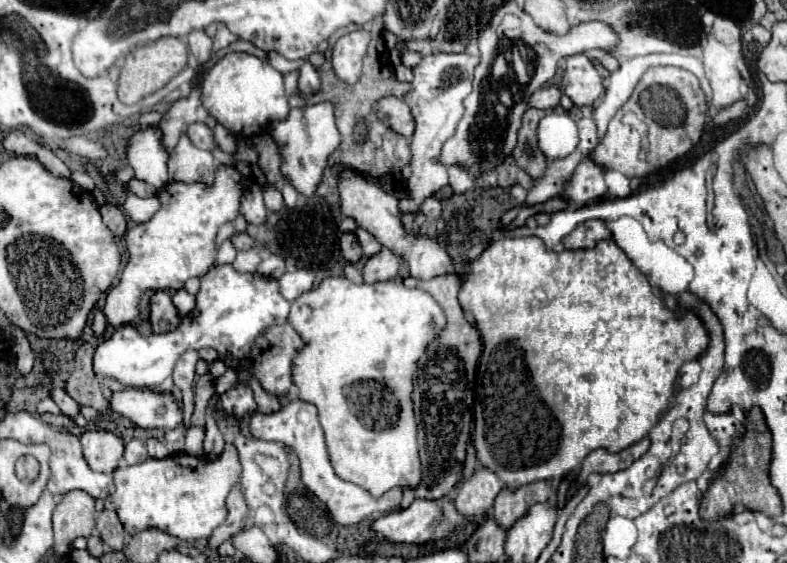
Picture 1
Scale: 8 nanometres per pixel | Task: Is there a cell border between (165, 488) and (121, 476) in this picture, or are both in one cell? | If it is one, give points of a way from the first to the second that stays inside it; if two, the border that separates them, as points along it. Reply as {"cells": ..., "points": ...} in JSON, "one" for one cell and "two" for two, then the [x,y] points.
{"cells":"one","points":[[122,475]]}

